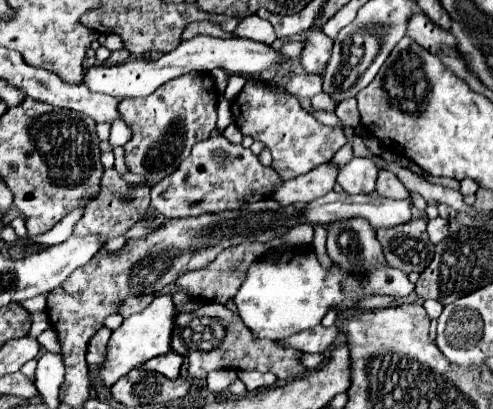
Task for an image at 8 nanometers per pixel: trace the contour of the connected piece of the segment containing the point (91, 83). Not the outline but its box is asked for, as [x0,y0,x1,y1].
[84,36,282,98]

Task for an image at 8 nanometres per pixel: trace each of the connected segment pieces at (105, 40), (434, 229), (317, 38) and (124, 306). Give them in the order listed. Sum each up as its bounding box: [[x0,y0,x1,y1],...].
[[98,34,123,51],[427,217,448,245],[300,28,332,74],[118,294,154,318]]

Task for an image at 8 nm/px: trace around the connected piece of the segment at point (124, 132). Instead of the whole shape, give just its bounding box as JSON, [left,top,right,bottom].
[110,118,132,148]

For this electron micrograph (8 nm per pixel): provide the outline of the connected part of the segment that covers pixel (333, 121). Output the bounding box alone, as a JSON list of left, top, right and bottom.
[310,108,340,126]

